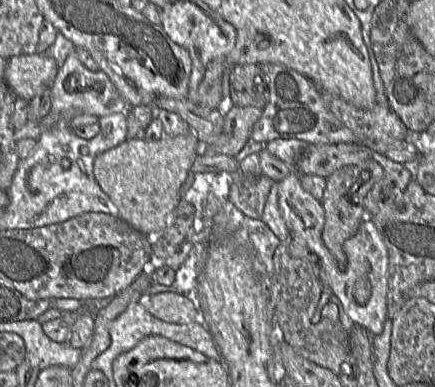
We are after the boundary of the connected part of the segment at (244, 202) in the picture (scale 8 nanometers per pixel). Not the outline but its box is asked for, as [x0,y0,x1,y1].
[229,171,275,219]

